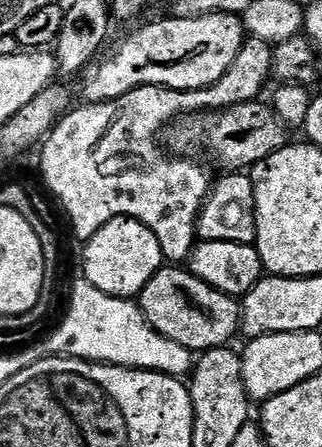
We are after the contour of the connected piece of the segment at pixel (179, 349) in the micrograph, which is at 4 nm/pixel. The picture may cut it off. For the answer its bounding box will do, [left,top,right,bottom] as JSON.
[44,280,195,376]

